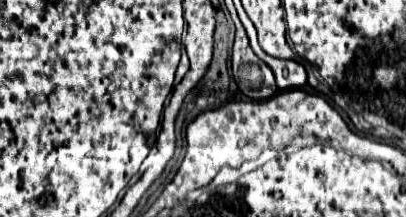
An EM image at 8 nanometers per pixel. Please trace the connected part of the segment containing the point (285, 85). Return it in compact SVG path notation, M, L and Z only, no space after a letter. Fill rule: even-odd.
M249 31L249 35L251 35L251 47L253 47L255 55L271 67L271 71L273 71L273 75L277 79L277 87L281 91L303 87L307 83L307 73L305 73L305 67L301 63L297 63L297 61L285 61L285 59L273 59L271 55L267 55L259 47L259 43L255 39L255 33Z

